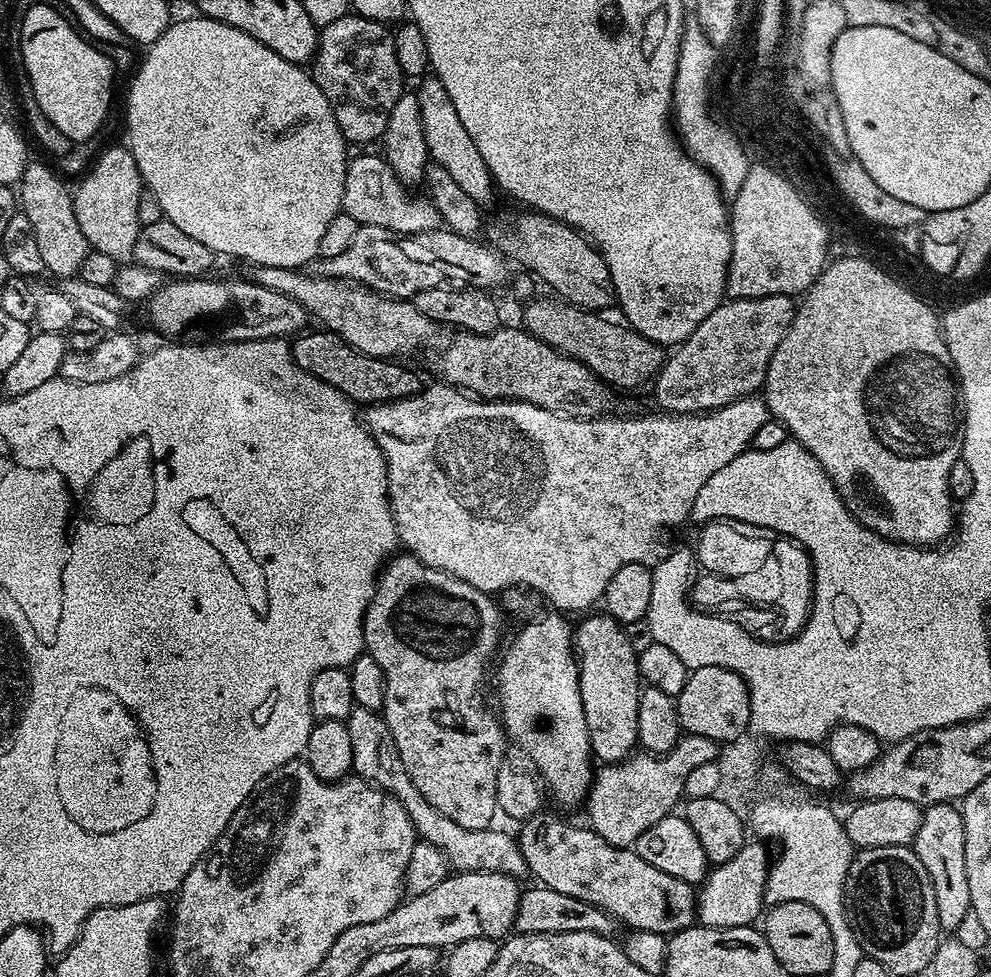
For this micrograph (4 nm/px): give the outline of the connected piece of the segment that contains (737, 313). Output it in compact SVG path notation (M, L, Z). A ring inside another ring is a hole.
M767 296L749 300L725 299L686 338L651 381L657 409L668 414L712 412L744 396L759 393L778 342L796 316L797 305L790 296Z

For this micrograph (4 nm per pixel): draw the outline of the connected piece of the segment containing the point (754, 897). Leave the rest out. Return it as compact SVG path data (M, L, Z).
M752 842L745 843L744 849L738 854L734 854L734 858L730 858L730 862L722 862L715 865L709 871L708 875L704 877L704 883L699 885L696 898L698 920L703 927L746 928L755 925L761 919L762 913L766 908L764 891L766 890L766 882L768 881L770 859L768 860L769 845L764 842L756 843L760 844L752 844Z

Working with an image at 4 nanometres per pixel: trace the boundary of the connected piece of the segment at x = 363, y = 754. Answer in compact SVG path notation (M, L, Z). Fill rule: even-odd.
M355 707L348 715L346 723L350 730L350 746L354 749L352 772L373 787L389 792L403 806L417 837L437 848L455 871L497 872L517 878L528 872L515 835L507 836L504 832L496 832L495 827L466 830L466 826L458 826L458 822L450 822L450 818L438 814L438 810L434 810L434 806L430 806L426 798L418 794L418 786L410 782L410 774L406 774L406 766L402 766L398 746L394 746L394 734L390 726L386 726L380 712Z

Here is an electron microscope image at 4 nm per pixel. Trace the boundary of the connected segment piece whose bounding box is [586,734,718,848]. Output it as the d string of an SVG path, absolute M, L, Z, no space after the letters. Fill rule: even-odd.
M684 734L680 741L668 752L659 754L633 754L627 760L621 760L619 764L605 764L593 775L592 787L588 789L586 797L586 809L588 808L588 820L593 832L597 832L602 838L606 838L608 844L613 844L619 848L632 848L636 839L654 822L662 818L673 815L672 808L681 803L684 793L684 783L686 778L698 766L717 761L718 744L717 741L710 738L704 738L702 734Z

